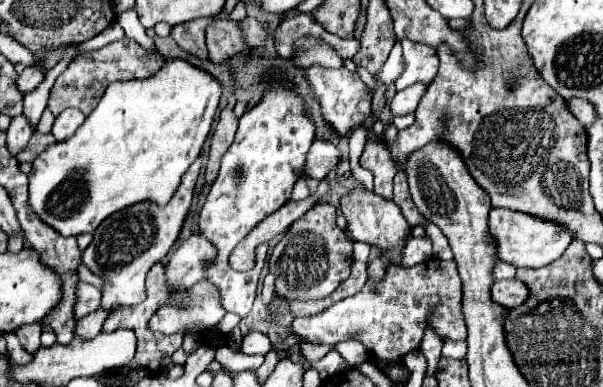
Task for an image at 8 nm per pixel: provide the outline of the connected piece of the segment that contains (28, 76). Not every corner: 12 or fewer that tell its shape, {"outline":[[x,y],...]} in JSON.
{"outline":[[29,66],[19,74],[17,86],[29,94],[43,82],[45,72]]}

